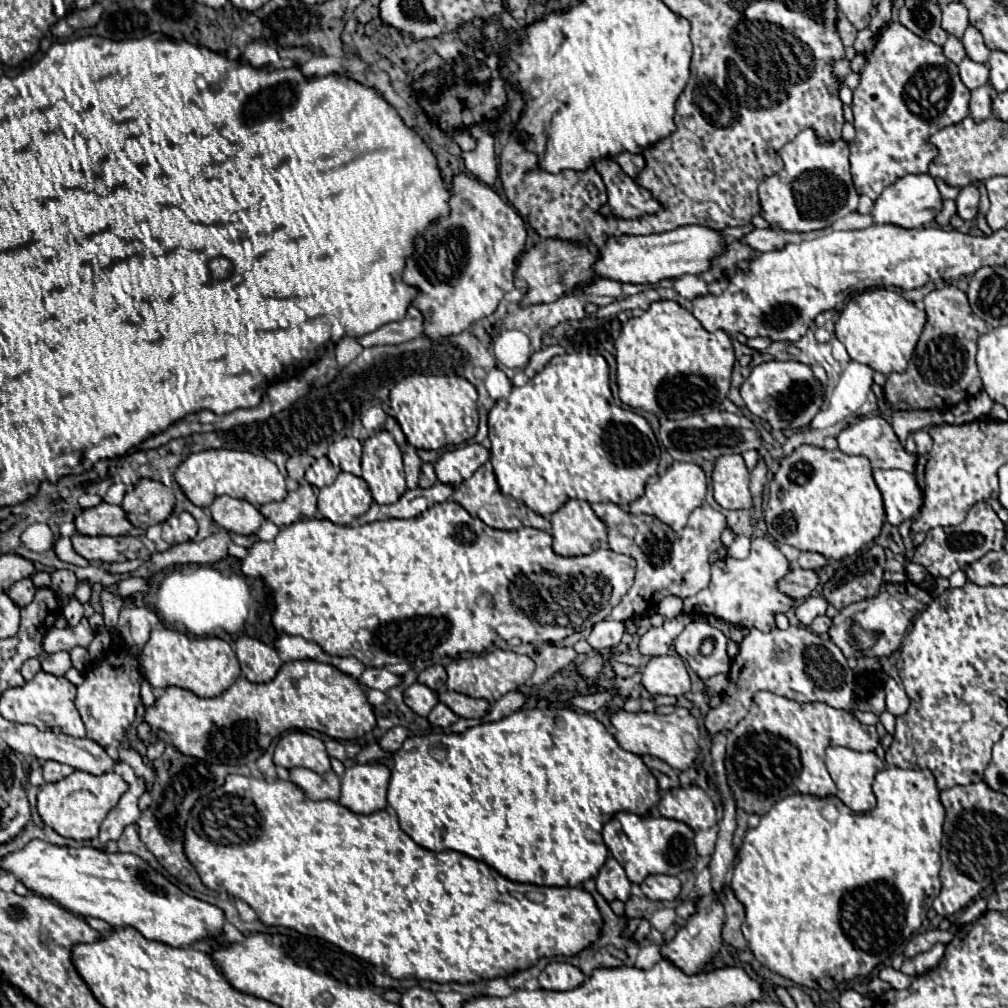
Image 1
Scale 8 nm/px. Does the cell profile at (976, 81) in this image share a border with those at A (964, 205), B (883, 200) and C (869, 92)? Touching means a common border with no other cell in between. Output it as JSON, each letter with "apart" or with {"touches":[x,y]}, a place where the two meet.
{"A":"apart","B":"apart","C":{"touches":[961,80]}}

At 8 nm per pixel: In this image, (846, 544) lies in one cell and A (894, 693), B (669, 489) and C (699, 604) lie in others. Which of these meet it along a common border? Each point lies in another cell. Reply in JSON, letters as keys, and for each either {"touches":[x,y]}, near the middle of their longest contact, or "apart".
{"A":"apart","B":"apart","C":{"touches":[772,539]}}

